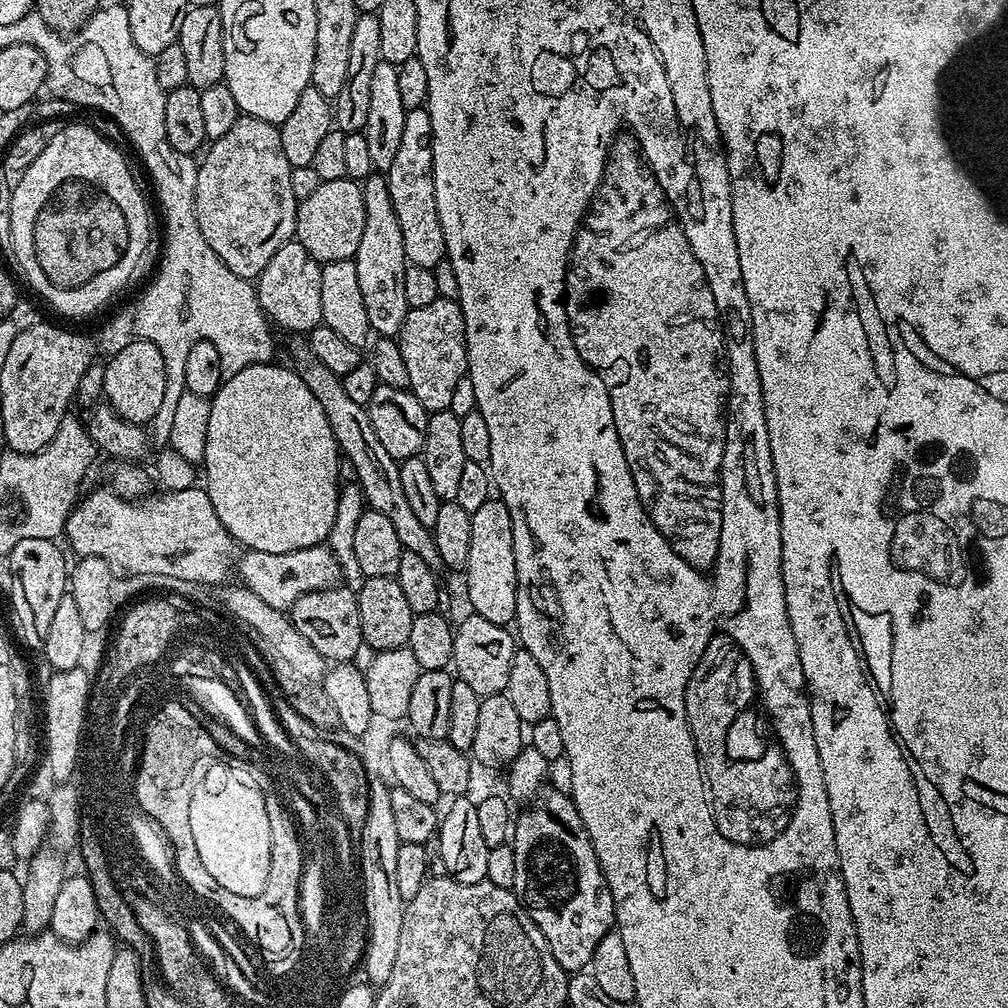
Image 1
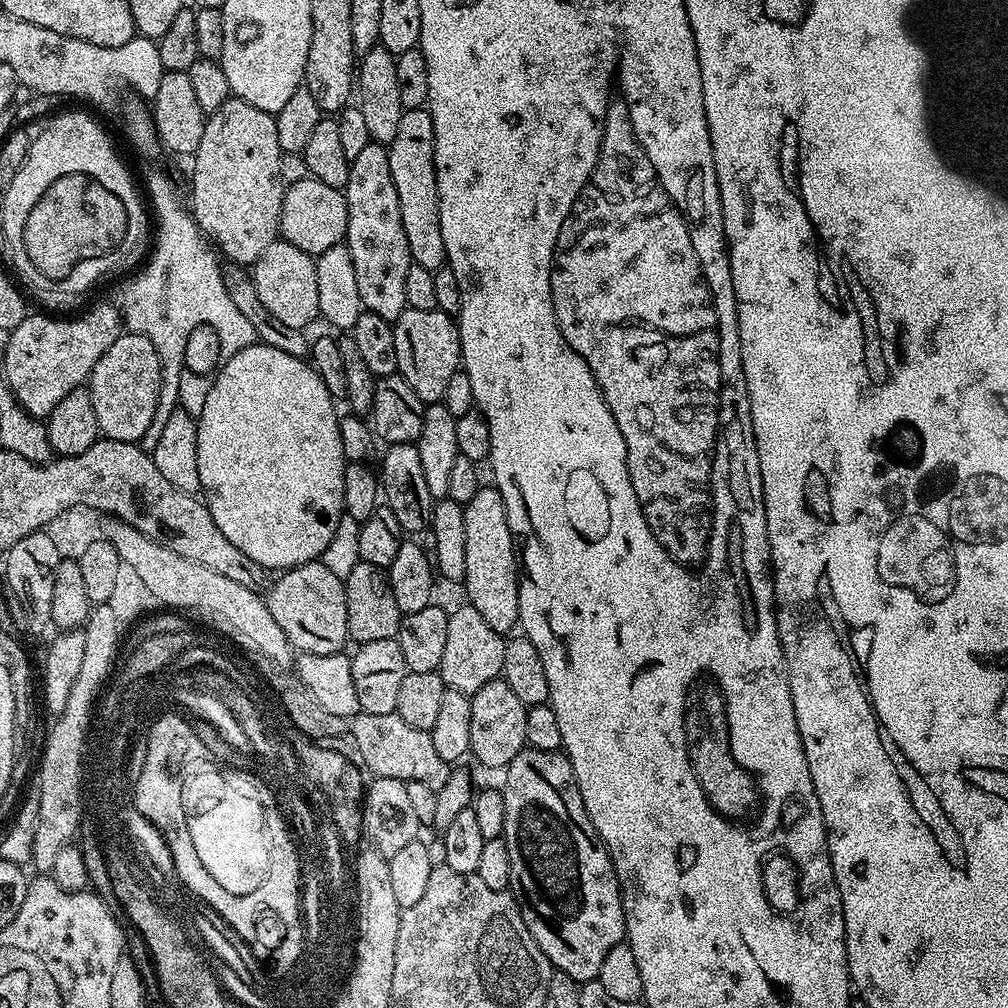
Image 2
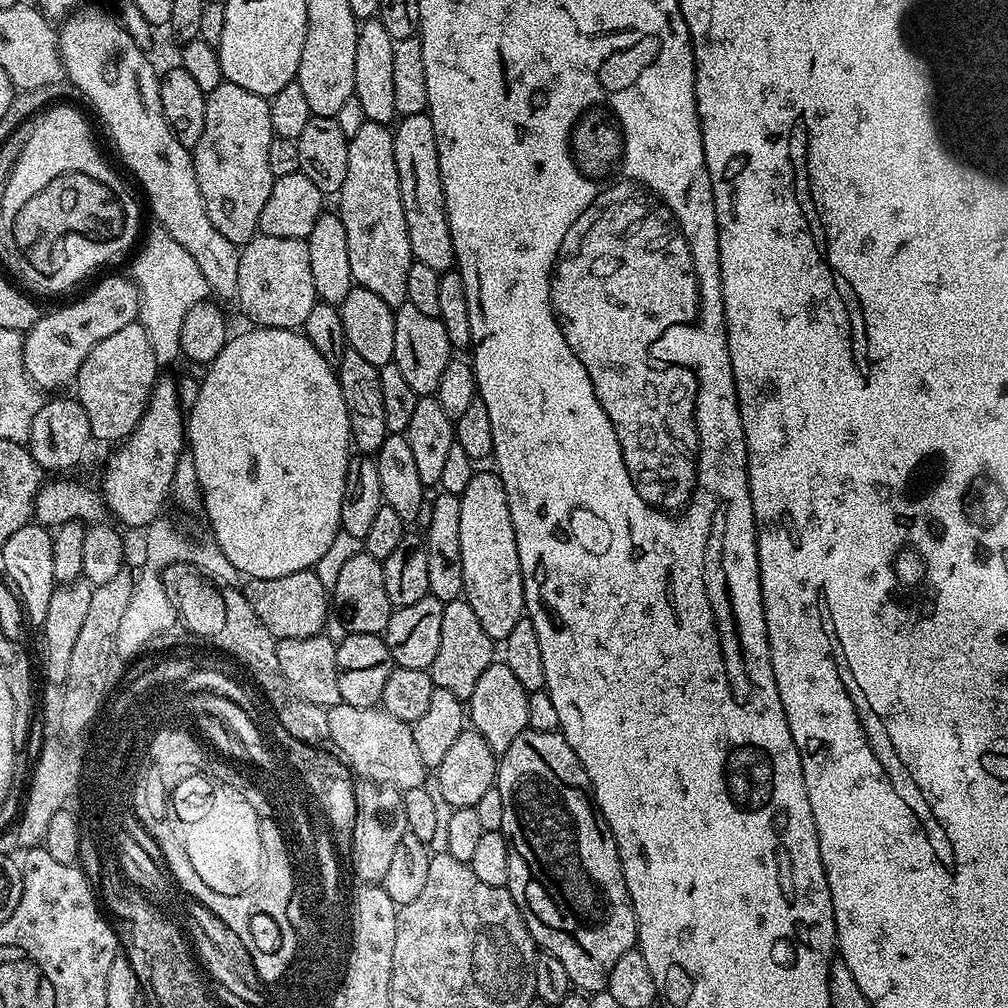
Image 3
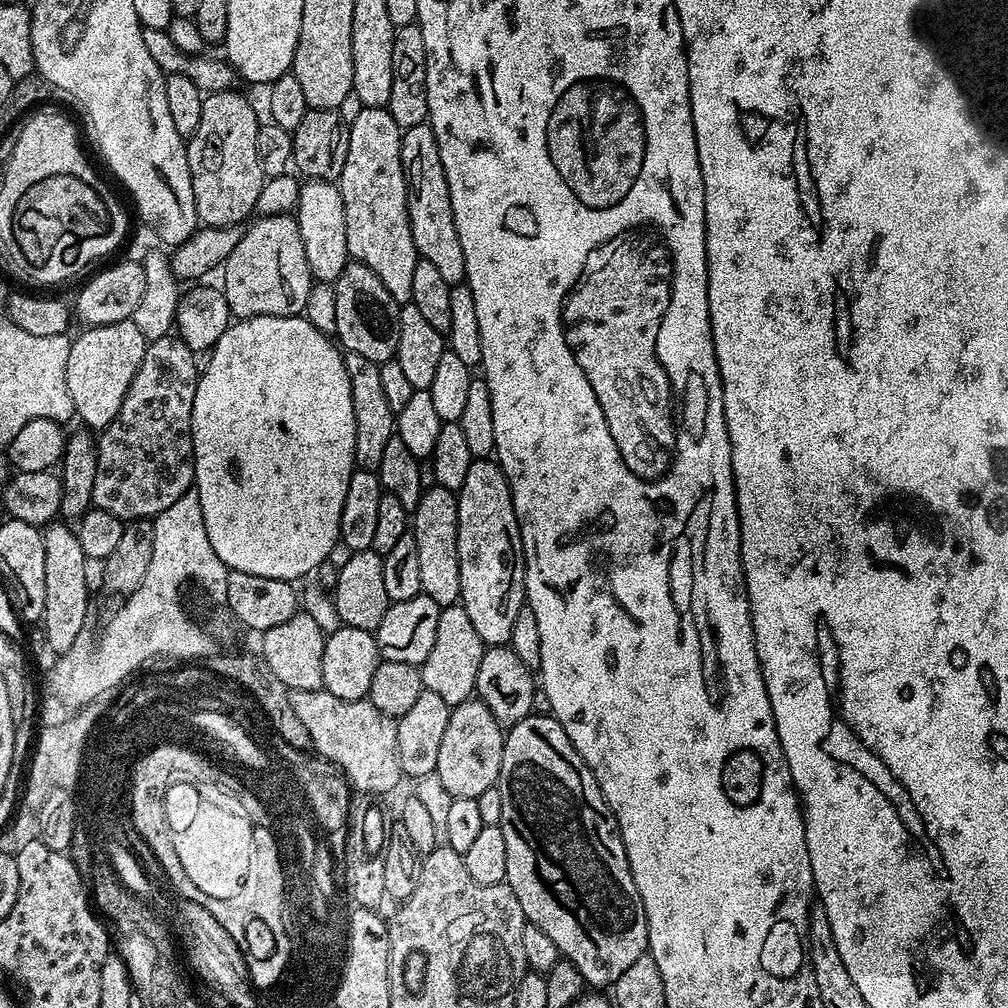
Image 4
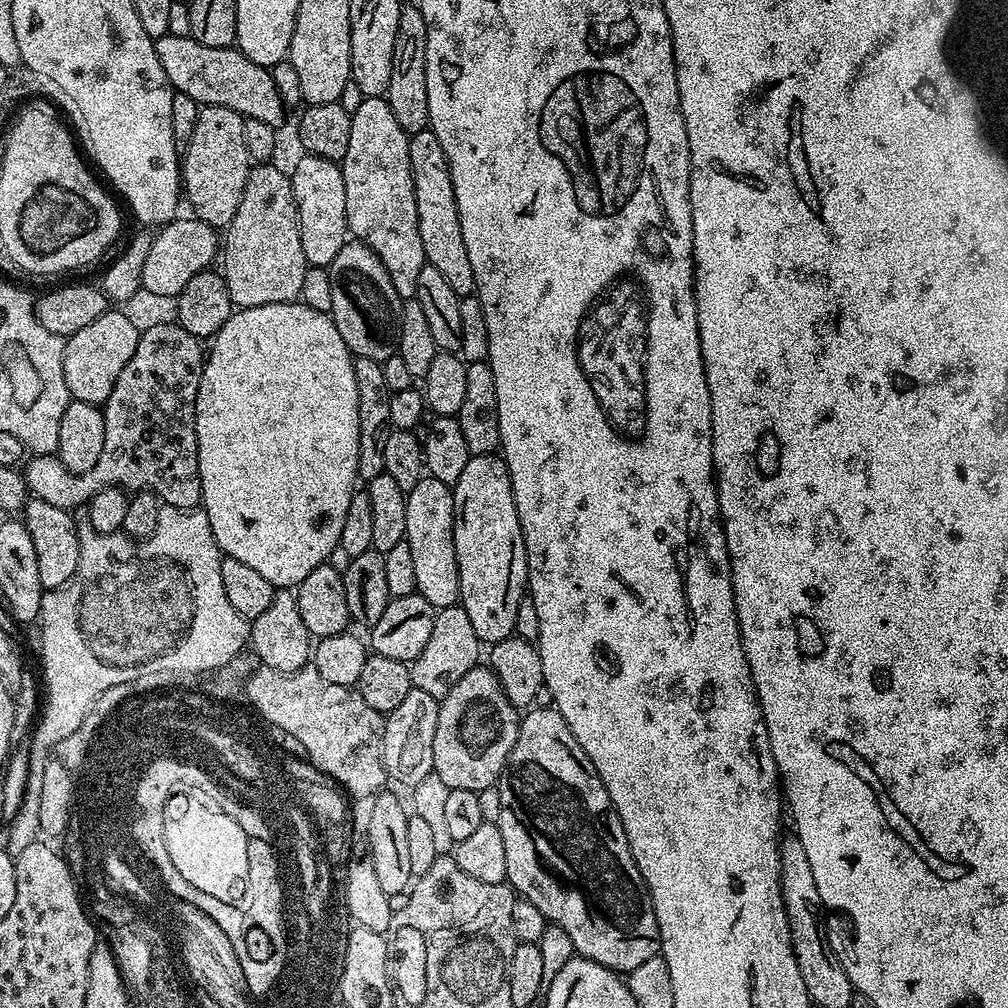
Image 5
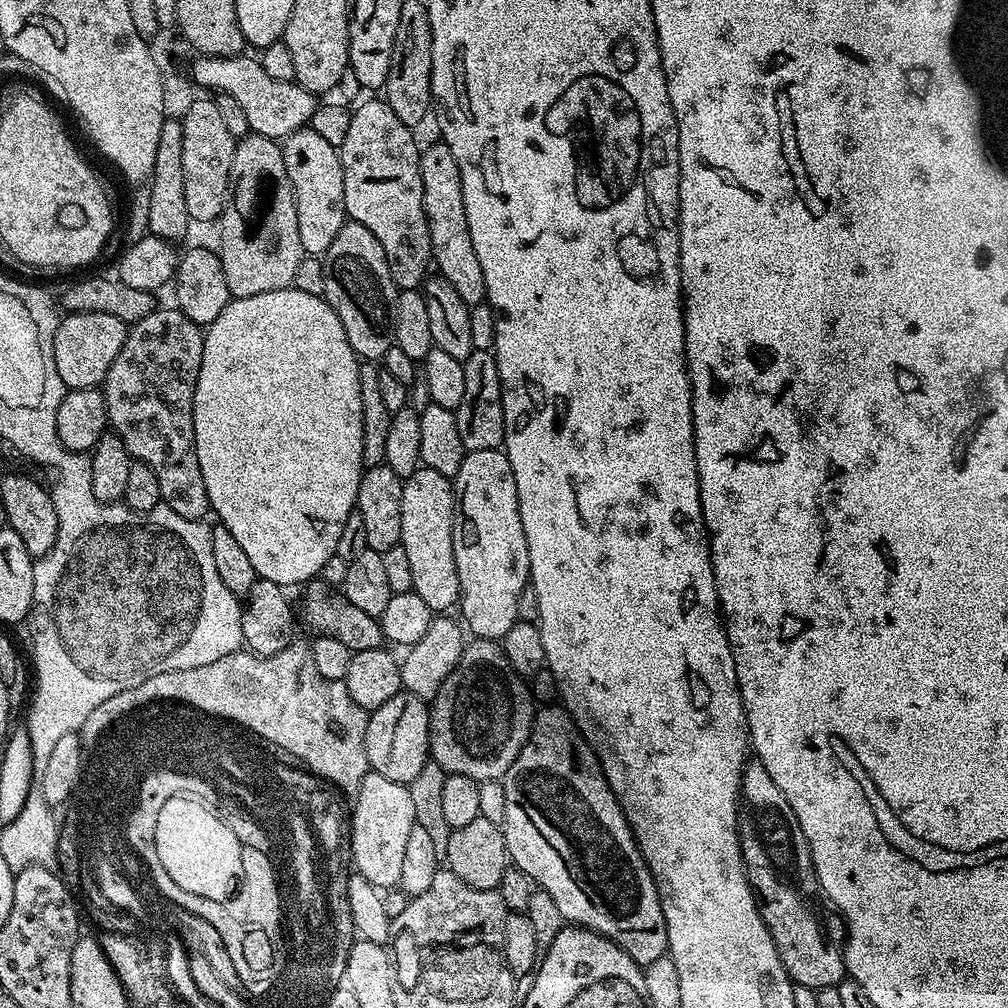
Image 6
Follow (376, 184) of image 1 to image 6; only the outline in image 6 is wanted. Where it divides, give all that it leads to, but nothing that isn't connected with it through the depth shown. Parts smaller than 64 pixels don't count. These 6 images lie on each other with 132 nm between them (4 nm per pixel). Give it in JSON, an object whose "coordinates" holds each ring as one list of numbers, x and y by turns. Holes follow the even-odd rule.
{"coordinates":[[383,99,368,100,365,104,359,104,355,105,357,108,354,108,352,112,350,130,346,130,346,138,338,148,340,164,344,167,344,211,355,223,366,226,366,230,370,230,370,234,374,234,374,238,378,238,378,242,384,248,385,256,388,257,388,262,392,270,392,281,396,283,397,289,416,290,421,287,422,281,425,279,424,271,427,270,428,264,430,268,430,261,432,260,432,239,428,233,428,218,424,214,424,187,422,186,422,178,420,177,421,149,419,147,416,148,416,140,412,137,413,129,409,125,403,124,398,118,398,114,394,114,392,107]]}

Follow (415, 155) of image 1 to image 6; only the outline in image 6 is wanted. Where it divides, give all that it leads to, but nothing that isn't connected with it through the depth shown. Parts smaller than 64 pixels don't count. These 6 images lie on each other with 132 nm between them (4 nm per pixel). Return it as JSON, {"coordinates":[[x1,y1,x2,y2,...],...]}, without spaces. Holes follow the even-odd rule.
{"coordinates":[[437,142,433,148,420,153,420,177,424,187,424,214,428,218,428,233,432,239,432,260,440,267,439,275,458,290,458,298,475,306,485,299,484,275,474,254,474,242,470,238,468,219,464,209,464,195,460,185,460,171,456,159,448,151,448,145]]}

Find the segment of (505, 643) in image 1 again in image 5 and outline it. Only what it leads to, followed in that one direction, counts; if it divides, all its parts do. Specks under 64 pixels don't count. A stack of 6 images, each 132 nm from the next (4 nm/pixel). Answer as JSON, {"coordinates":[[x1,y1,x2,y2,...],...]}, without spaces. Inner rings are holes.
{"coordinates":[[462,606,442,608,434,618,434,630,430,633,430,642,422,646,422,654,411,661,412,686,418,690,426,690,426,694,443,698,448,691,472,668,477,667,482,660,482,641,474,634,474,626]]}

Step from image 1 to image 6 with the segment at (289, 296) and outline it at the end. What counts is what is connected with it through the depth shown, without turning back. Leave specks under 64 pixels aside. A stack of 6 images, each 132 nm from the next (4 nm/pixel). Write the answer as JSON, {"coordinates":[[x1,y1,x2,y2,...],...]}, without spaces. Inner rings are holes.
{"coordinates":[[248,134,237,143,236,153,232,159,230,202,225,203,224,211,218,220,219,224,218,255,228,283,228,291,233,297,273,292,292,284,294,270,298,270,298,262,302,258,296,195,292,193,292,184,288,181,281,145,273,137]]}

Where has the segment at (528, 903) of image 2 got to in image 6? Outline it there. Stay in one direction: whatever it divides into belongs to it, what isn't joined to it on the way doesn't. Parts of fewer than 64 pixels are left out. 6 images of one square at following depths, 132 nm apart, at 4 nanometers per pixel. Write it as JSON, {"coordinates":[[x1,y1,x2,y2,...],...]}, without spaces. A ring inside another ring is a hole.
{"coordinates":[[557,708,545,710,544,716,548,720,542,721,541,724,539,721,533,727,532,733,528,735,528,741,522,746,518,758,512,763,510,770,505,774,502,781,506,794,506,818,502,825,502,831,511,867,522,870,522,874,526,874,539,891,550,894,550,898,554,898,555,905,558,906,558,910,562,910,564,919,569,925,591,928,593,932,597,932,599,936,605,936,607,940,620,947,623,952,630,954,630,958,634,958,636,964,641,966,649,964,654,962,654,958,665,956,668,951,666,922,662,914,660,895,656,889,656,883,650,874,644,855,640,852,640,847,636,844,636,838,632,834,632,827,628,825,626,814,622,810,614,790,610,790,608,779,604,777,604,771,600,769,600,762,596,759,596,753,592,751,592,747,589,746,587,740,574,727,573,721,565,718,561,709]]}

